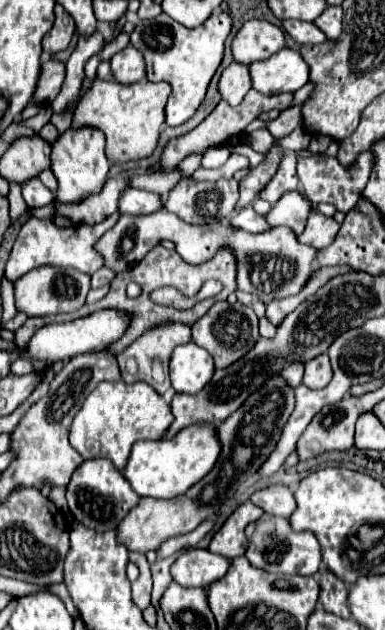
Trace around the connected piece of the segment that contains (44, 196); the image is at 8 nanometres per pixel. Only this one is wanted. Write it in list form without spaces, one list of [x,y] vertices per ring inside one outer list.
[[[31,178],[23,182],[23,200],[27,202],[29,208],[39,208],[39,206],[47,206],[49,202],[53,202],[55,196],[43,186],[39,178]]]

